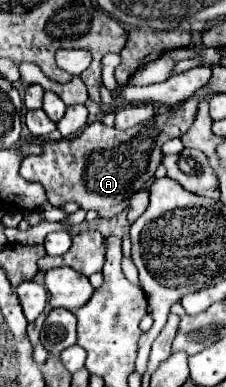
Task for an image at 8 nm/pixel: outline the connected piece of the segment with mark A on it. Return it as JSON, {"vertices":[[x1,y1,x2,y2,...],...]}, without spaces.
{"vertices":[[198,91,176,109,160,113,148,123,140,123,128,131,94,121,92,125,86,125,72,141,44,141,40,155,30,155,22,161,20,175,28,181,42,183,52,205,74,201,86,211,94,209,102,219,112,219,128,207,130,195,152,179,156,167,160,165,164,141,180,137,188,131,192,119,196,117,198,103,204,99,204,91]]}

